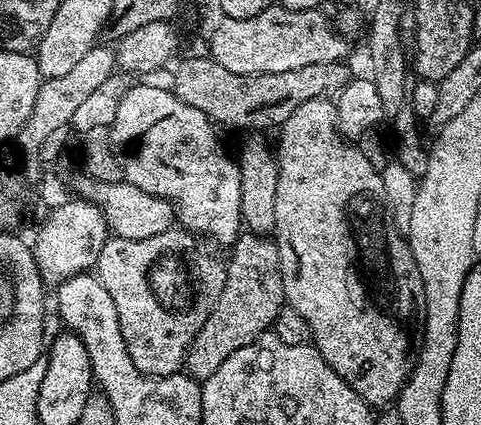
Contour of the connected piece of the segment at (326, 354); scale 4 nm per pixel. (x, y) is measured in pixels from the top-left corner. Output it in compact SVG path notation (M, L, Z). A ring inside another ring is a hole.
M321 98L305 101L299 105L285 123L280 124L281 136L275 139L275 154L277 156L277 168L279 169L279 185L275 185L275 225L273 235L279 253L279 265L281 266L281 276L283 277L283 289L285 290L285 302L295 309L295 313L300 313L311 325L312 346L363 397L363 401L374 409L385 409L396 400L401 394L403 385L409 380L409 375L413 371L415 362L415 347L409 344L409 318L413 315L413 306L418 306L419 300L424 296L425 290L419 277L419 265L415 265L415 257L409 248L408 238L391 221L389 210L385 204L385 194L383 193L383 181L378 168L363 157L363 153L350 140L344 139L337 131L337 104L332 98Z

